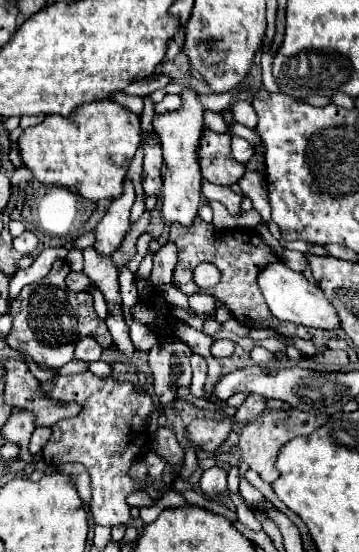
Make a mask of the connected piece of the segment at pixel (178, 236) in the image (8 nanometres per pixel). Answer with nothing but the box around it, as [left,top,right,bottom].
[170,217,312,341]

